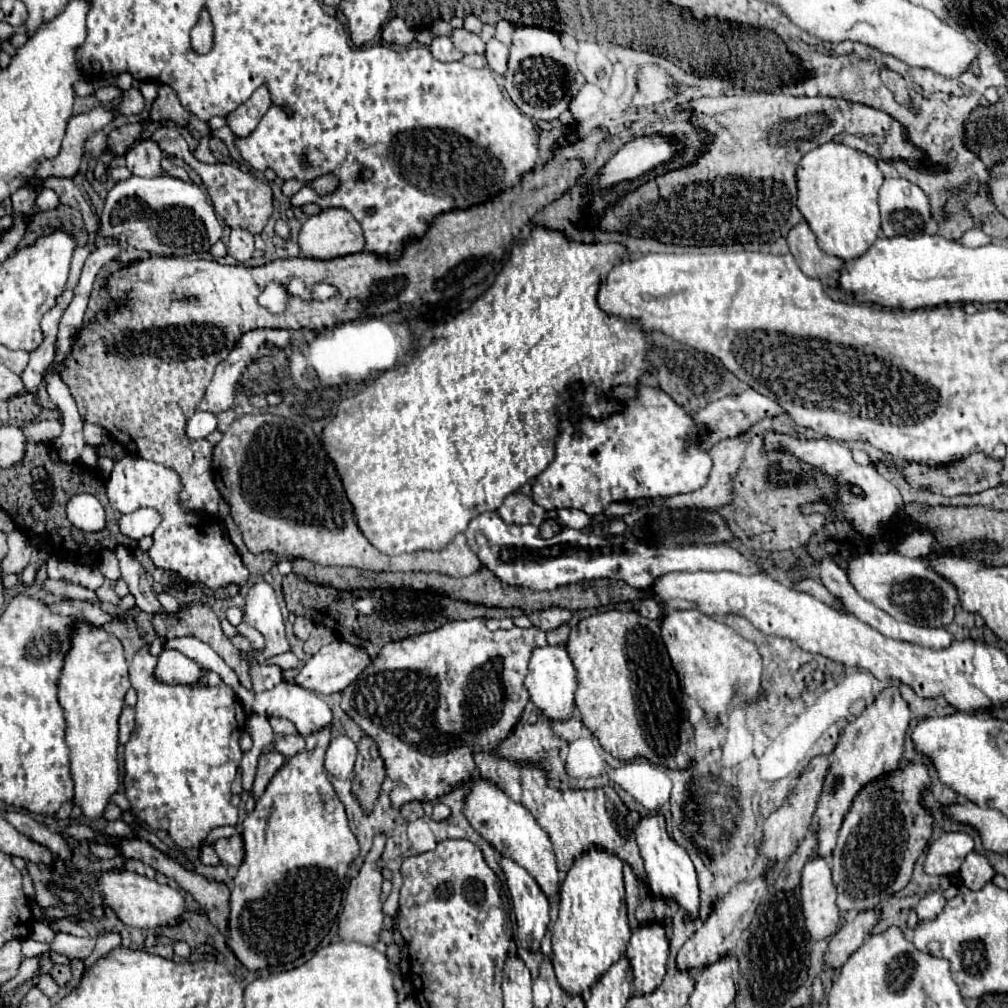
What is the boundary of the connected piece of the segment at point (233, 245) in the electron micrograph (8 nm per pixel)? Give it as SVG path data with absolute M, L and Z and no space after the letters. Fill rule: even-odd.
M231 228L231 238L229 238L229 248L227 252L239 260L245 262L253 256L253 234L249 230L241 230L241 228Z

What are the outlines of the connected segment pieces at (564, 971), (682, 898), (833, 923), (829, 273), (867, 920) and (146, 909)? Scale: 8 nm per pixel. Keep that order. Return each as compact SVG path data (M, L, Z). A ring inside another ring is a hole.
M593 848L579 856L561 884L559 916L551 930L553 970L569 996L587 996L589 988L625 954L631 930L627 924L623 862Z
M661 814L643 816L637 830L637 844L641 848L641 856L645 860L645 872L649 876L649 888L657 898L663 898L667 902L677 902L685 910L687 920L695 920L699 916L699 886L697 886L697 874L695 866L689 858L689 854L667 834L665 818Z
M827 858L809 860L805 864L803 876L801 876L801 908L803 908L803 916L805 916L805 928L813 940L823 940L837 930L839 908L835 904L835 898L837 898L837 892L835 892L833 880L831 880L831 868L829 868Z
M801 220L789 230L787 244L803 274L821 280L829 288L837 288L837 278L839 278L843 260L829 256L819 248L817 238L807 222Z
M867 910L867 912L859 912L851 922L845 922L835 936L831 938L823 962L825 966L833 968L833 970L841 970L841 966L847 962L847 958L863 944L863 940L871 934L873 926L879 920L879 912L877 910Z
M125 870L103 872L95 890L103 894L105 904L115 910L121 922L143 930L157 926L177 926L181 922L181 916L187 912L185 896L179 890L171 888L169 884L159 884L157 880L149 880L147 876L139 876L135 872L125 872Z

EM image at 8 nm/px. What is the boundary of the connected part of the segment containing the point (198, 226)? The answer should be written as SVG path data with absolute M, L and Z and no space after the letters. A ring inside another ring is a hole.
M129 176L127 180L117 182L109 190L105 210L101 214L103 236L123 238L137 250L147 250L159 256L189 256L193 252L209 252L209 248L221 238L221 232L223 228L201 186L171 176Z

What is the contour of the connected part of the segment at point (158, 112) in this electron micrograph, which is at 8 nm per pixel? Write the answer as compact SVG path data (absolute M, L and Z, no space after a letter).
M159 86L159 96L151 106L151 120L171 120L177 126L185 126L185 108L181 106L175 90L171 86Z

